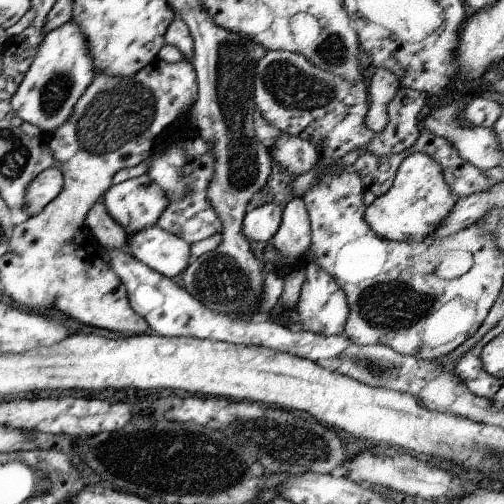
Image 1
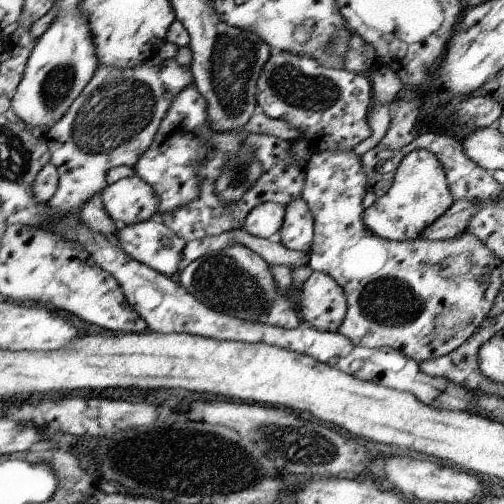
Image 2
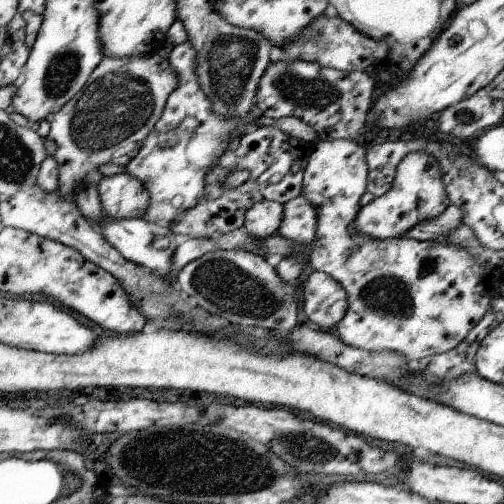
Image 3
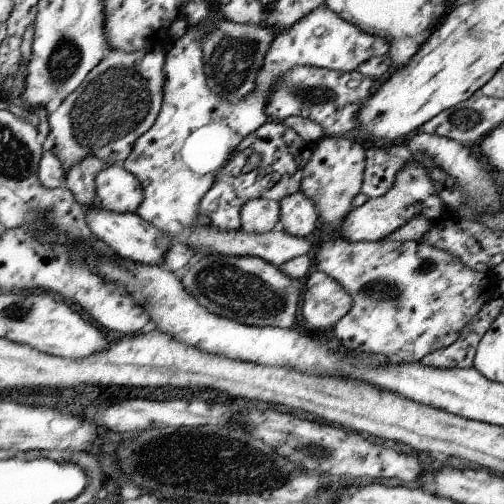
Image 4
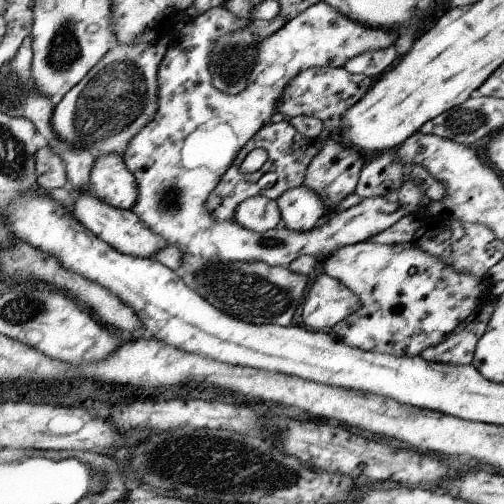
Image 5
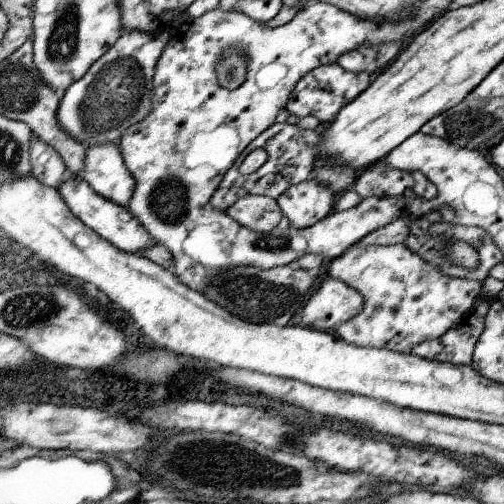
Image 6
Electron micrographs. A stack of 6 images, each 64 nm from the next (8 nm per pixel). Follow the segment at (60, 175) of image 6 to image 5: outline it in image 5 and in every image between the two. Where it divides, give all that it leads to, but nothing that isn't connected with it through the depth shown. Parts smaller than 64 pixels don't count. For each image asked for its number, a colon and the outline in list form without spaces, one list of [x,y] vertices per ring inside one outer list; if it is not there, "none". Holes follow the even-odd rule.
5: [[[41,148],[33,156],[35,162],[35,174],[37,174],[37,184],[43,190],[57,190],[67,186],[67,174],[65,174],[65,162],[51,150],[51,148]]]

